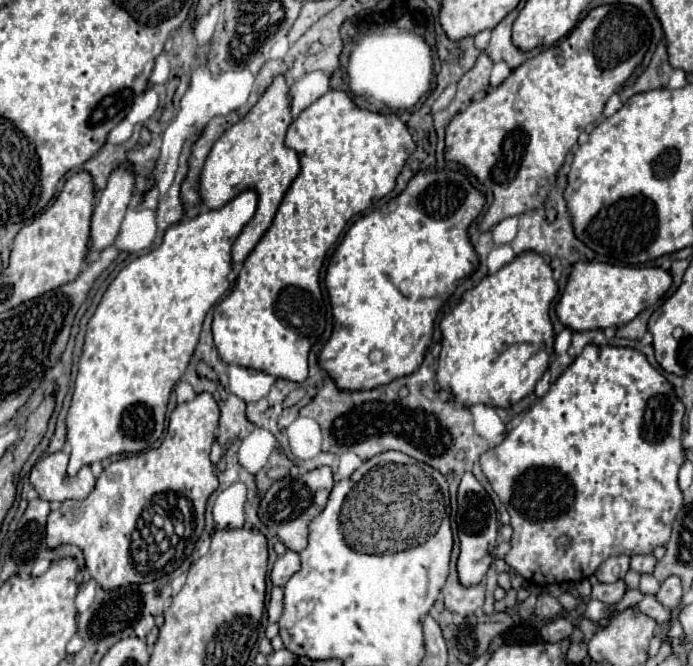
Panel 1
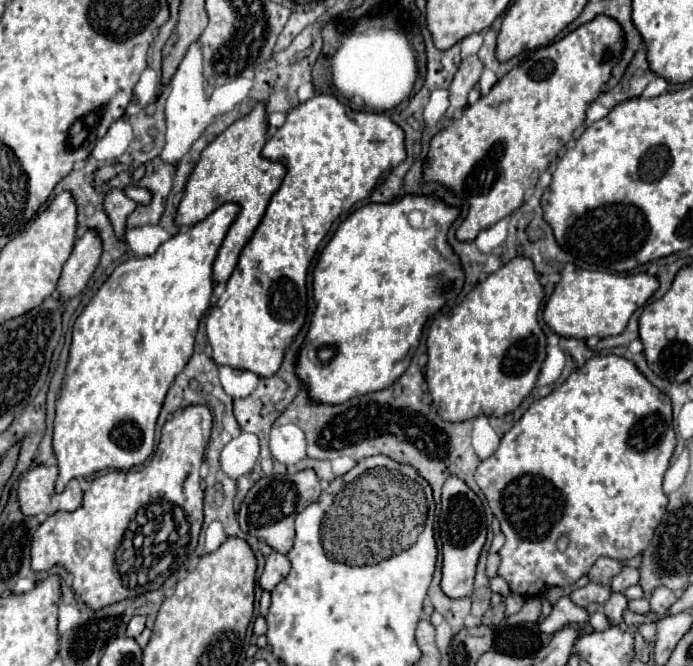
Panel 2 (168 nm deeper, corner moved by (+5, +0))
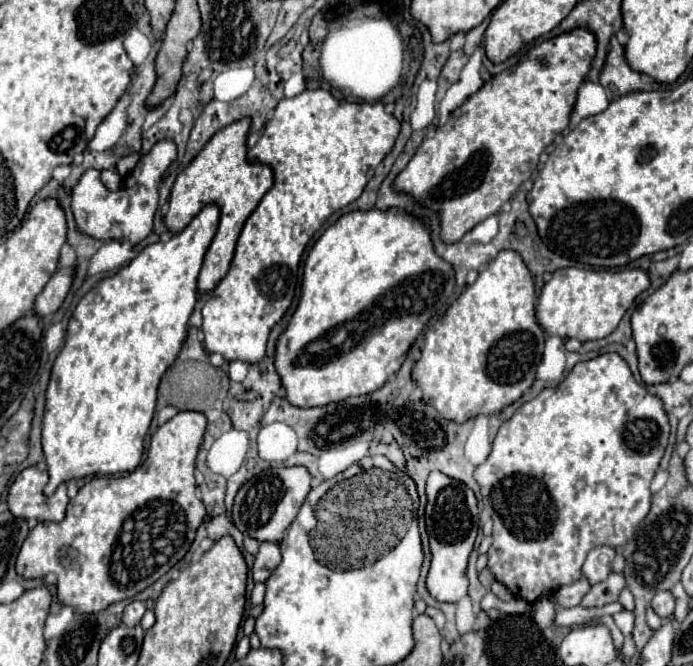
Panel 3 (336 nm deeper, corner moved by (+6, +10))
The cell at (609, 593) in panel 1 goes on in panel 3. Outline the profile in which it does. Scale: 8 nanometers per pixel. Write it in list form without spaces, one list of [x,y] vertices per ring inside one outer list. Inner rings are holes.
[[[581,577],[575,583],[569,583],[569,585],[559,587],[557,597],[555,597],[555,603],[561,605],[561,607],[575,607],[589,593],[589,589],[591,589],[591,583],[585,577]]]

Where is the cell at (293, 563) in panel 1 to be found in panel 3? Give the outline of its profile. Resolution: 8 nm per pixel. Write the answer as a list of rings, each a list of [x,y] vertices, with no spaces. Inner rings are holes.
[[[261,543],[259,553],[255,555],[255,565],[253,565],[253,579],[255,581],[267,581],[271,573],[277,569],[281,563],[281,551],[277,543]]]

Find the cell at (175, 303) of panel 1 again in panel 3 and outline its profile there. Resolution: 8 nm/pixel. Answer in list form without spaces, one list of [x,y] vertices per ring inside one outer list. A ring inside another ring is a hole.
[[[215,203],[205,205],[183,231],[169,241],[147,245],[115,275],[101,279],[75,307],[67,325],[65,345],[55,359],[47,387],[43,419],[43,451],[49,469],[49,483],[45,487],[47,495],[51,495],[63,481],[95,473],[125,473],[141,463],[145,435],[149,433],[155,411],[157,387],[187,339],[189,317],[199,293],[197,277],[219,227],[219,215],[221,211]]]

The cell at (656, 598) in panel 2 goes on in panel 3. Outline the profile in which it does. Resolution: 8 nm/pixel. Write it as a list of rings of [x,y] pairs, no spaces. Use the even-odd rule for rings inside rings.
[[[659,591],[659,593],[655,593],[655,597],[651,599],[651,607],[653,607],[653,611],[661,619],[667,619],[675,611],[675,597],[673,597],[673,593],[671,591]]]

